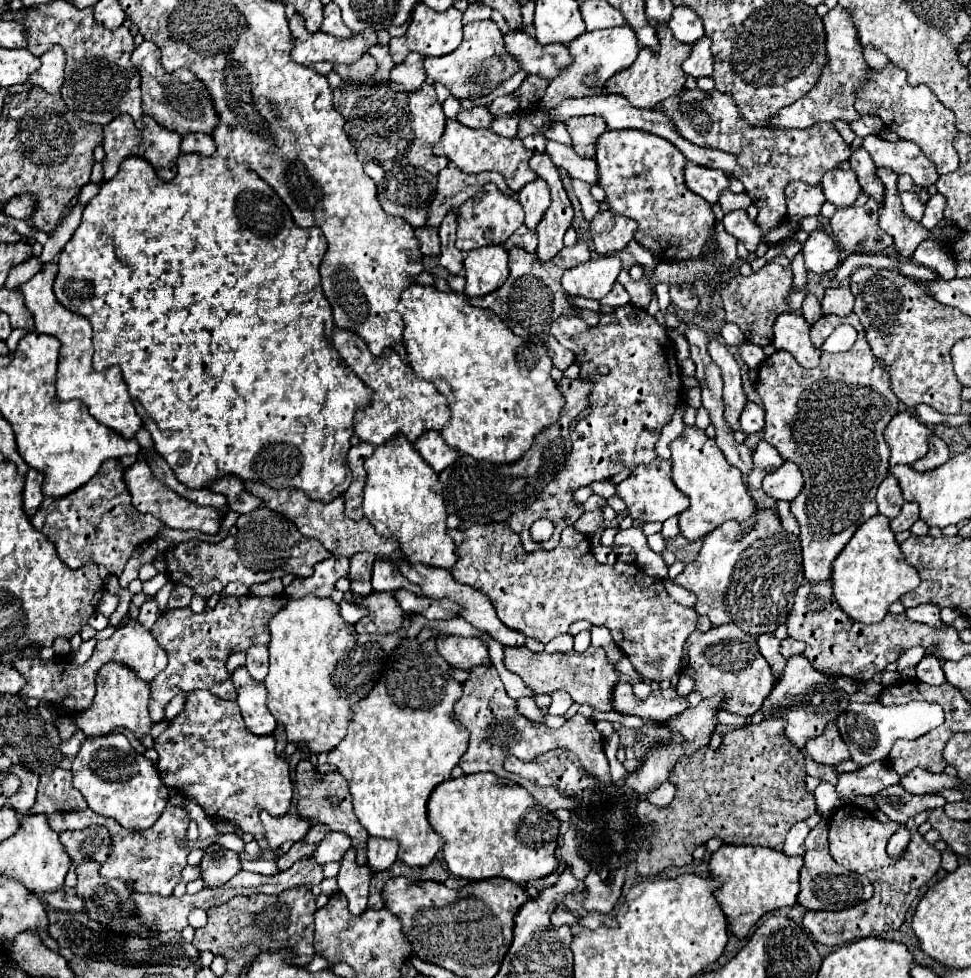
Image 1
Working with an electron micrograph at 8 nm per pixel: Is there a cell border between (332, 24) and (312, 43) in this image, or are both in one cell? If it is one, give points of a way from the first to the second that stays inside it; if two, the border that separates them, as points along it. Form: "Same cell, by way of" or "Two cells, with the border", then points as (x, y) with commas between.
Two cells, with the border (320, 29), (322, 32), (325, 32), (326, 34), (332, 34), (332, 36), (336, 36), (336, 38), (341, 39), (350, 37), (353, 33)

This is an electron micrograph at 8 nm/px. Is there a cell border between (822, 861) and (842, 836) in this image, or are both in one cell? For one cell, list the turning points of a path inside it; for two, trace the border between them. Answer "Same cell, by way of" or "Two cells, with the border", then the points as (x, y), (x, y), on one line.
Two cells, with the border (828, 818), (829, 853), (832, 855), (832, 858), (848, 870), (866, 876), (874, 889), (874, 895), (870, 901), (856, 906)

